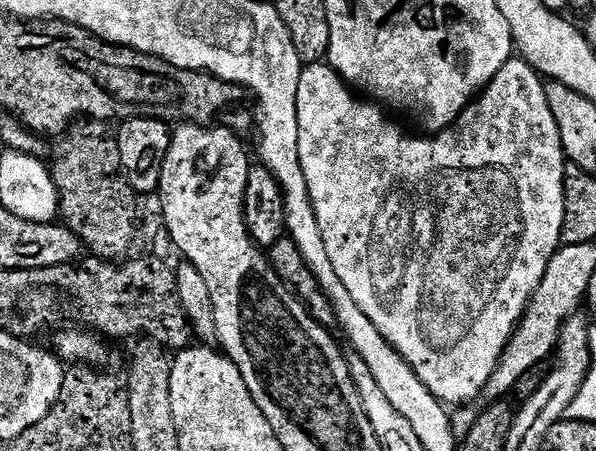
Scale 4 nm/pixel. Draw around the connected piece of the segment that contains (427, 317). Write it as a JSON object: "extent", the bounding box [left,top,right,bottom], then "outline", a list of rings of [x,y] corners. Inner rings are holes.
{"extent":[296,56,568,408],"outline":[[[512,56],[449,128],[437,131],[433,136],[422,136],[426,138],[413,138],[389,118],[391,115],[383,107],[359,97],[329,64],[306,64],[302,68],[300,88],[296,88],[296,116],[298,163],[300,168],[304,168],[304,180],[308,180],[308,196],[316,212],[316,224],[320,224],[320,236],[324,236],[324,248],[328,248],[328,257],[332,259],[332,268],[336,268],[336,276],[340,276],[340,284],[348,288],[352,300],[360,304],[360,312],[376,324],[380,336],[384,336],[386,343],[411,366],[416,376],[420,376],[434,398],[450,408],[470,404],[473,398],[481,399],[482,390],[498,367],[502,353],[525,316],[536,288],[540,288],[540,280],[544,280],[548,260],[552,260],[562,245],[566,203],[564,172],[568,159],[560,140],[556,116],[552,116],[552,108],[548,108],[546,82],[542,75],[520,56]]]}

